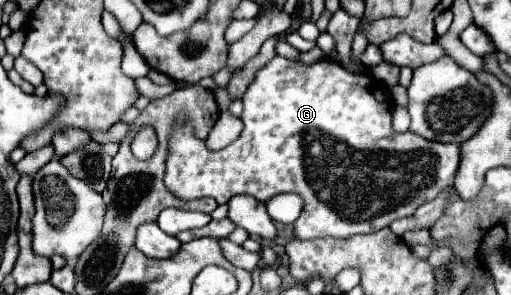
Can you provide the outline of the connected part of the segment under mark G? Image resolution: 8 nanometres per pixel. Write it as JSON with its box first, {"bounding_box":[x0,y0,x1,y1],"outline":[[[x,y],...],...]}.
{"bounding_box":[164,57,460,239],"outline":[[[274,57],[256,73],[256,79],[242,101],[244,131],[222,151],[208,151],[188,123],[176,121],[170,135],[164,177],[166,187],[176,197],[212,197],[222,205],[228,203],[230,197],[246,193],[266,203],[278,193],[292,191],[304,199],[302,213],[294,223],[294,235],[298,239],[348,239],[360,233],[376,233],[396,219],[410,217],[422,203],[434,199],[454,183],[454,173],[460,163],[458,145],[428,141],[414,133],[396,133],[392,129],[386,87],[370,75],[348,73],[338,61],[320,59],[312,65],[304,65]]]}

